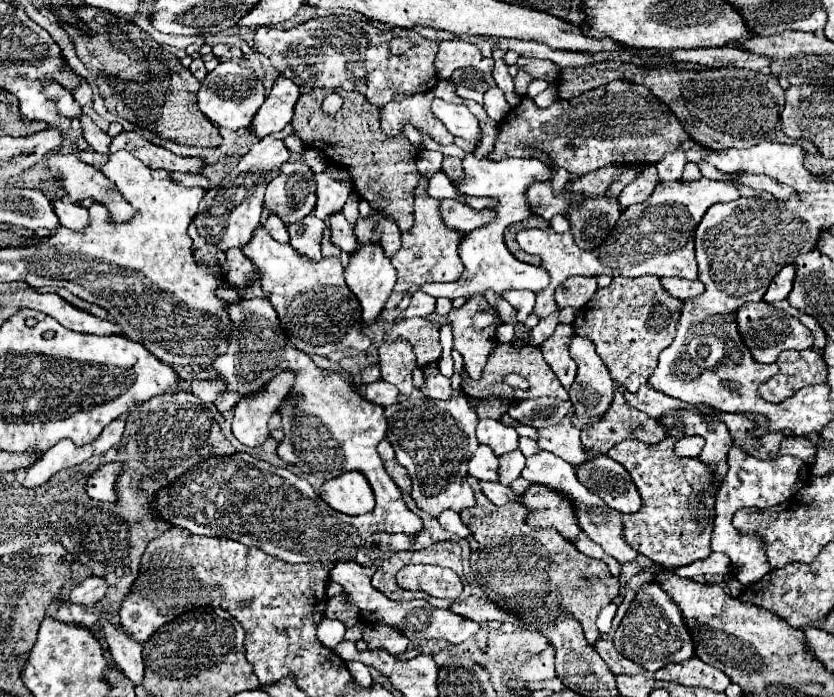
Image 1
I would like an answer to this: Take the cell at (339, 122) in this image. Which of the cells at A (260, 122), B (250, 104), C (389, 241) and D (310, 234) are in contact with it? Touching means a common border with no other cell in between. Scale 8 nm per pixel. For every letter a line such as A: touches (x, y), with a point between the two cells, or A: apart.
A: touches (295, 106)
B: apart
C: touches (389, 216)
D: apart

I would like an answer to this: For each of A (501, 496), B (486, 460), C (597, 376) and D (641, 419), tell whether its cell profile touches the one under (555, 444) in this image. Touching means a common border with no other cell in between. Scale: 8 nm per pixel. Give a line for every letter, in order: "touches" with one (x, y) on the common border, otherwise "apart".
A: apart
B: apart
C: touches (571, 421)
D: touches (584, 446)

